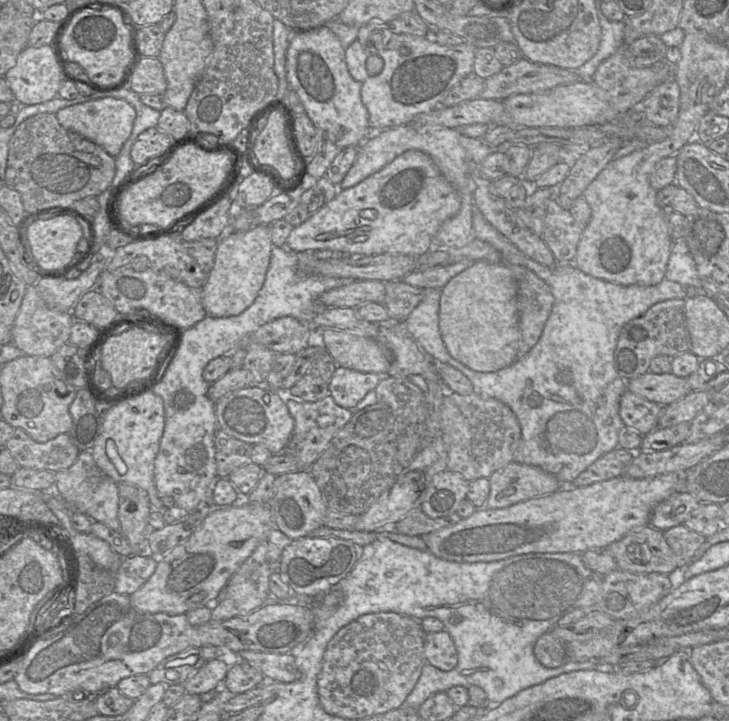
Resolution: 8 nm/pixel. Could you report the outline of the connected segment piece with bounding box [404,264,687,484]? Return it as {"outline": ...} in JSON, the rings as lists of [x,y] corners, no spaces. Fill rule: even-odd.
{"outline":[[[559,264],[559,273],[562,275],[558,275],[558,296],[552,285],[549,285],[554,304],[540,339],[525,356],[496,372],[474,371],[448,352],[439,329],[441,289],[425,289],[423,300],[404,321],[404,328],[434,359],[461,371],[471,381],[473,393],[482,398],[497,399],[514,412],[521,427],[521,440],[513,462],[540,467],[553,474],[561,484],[571,484],[593,462],[618,447],[618,434],[624,426],[619,414],[619,403],[627,390],[627,382],[614,366],[614,352],[622,327],[658,302],[687,298],[687,287],[666,278],[653,286],[620,285],[590,276],[573,264]],[[534,391],[542,397],[537,407],[531,407],[527,402],[528,396]]]}

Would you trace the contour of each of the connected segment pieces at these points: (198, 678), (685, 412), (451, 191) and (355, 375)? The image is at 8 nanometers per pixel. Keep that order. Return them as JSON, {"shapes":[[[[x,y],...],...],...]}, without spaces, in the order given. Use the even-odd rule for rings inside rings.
{"shapes":[[[[219,659],[206,661],[184,684],[186,693],[201,695],[221,686],[229,667]]],[[[691,391],[685,397],[668,404],[658,420],[658,428],[675,426],[682,422],[691,422],[708,404],[712,391]]],[[[408,150],[396,157],[380,171],[357,185],[339,189],[336,197],[298,226],[286,240],[286,248],[294,252],[331,250],[345,256],[402,254],[419,257],[434,247],[434,237],[442,224],[460,210],[459,196],[454,187],[441,174],[429,155]]],[[[338,366],[329,382],[330,394],[335,402],[347,409],[355,407],[365,395],[375,390],[383,375],[360,372]]]]}

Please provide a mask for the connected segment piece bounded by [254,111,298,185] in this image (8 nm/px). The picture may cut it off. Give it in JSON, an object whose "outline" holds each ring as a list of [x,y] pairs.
{"outline":[[[274,111],[267,119],[254,144],[257,162],[275,170],[281,181],[292,184],[298,169],[291,157],[284,132],[284,118],[280,111]]]}

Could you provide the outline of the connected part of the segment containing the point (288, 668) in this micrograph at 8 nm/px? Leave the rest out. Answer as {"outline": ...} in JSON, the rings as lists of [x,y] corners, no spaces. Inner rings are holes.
{"outline":[[[243,650],[238,653],[250,666],[261,671],[266,681],[291,683],[301,677],[294,652],[277,654]]]}

